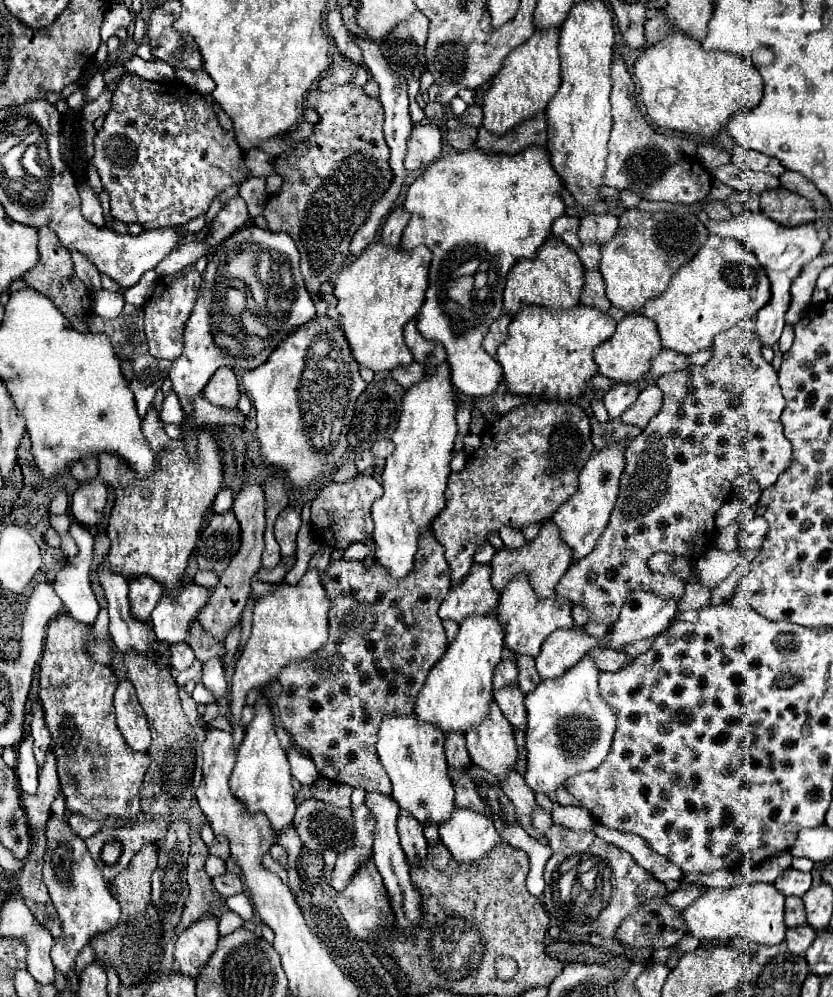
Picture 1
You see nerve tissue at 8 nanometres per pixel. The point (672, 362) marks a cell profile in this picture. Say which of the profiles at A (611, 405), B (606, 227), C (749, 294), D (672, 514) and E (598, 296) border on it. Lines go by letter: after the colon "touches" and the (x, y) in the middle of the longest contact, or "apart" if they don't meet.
A: apart
B: apart
C: touches (676, 351)
D: touches (671, 371)
E: apart

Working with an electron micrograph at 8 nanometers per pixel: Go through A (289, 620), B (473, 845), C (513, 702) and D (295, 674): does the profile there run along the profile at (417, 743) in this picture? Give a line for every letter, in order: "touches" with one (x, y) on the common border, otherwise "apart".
A: apart
B: touches (448, 817)
C: apart
D: touches (376, 749)

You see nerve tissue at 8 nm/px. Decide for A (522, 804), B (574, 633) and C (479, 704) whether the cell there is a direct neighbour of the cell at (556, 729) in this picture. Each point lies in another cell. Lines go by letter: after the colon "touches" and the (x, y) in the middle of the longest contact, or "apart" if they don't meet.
A: touches (528, 785)
B: touches (566, 671)
C: apart

